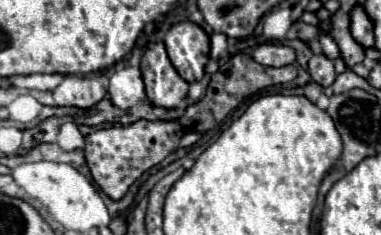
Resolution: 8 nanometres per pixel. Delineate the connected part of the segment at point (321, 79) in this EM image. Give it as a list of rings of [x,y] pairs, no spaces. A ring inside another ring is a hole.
[[[324,54],[310,58],[310,62],[308,62],[308,72],[310,72],[312,80],[318,82],[320,86],[330,86],[330,84],[336,80],[334,64],[332,64],[332,60],[326,58]]]

